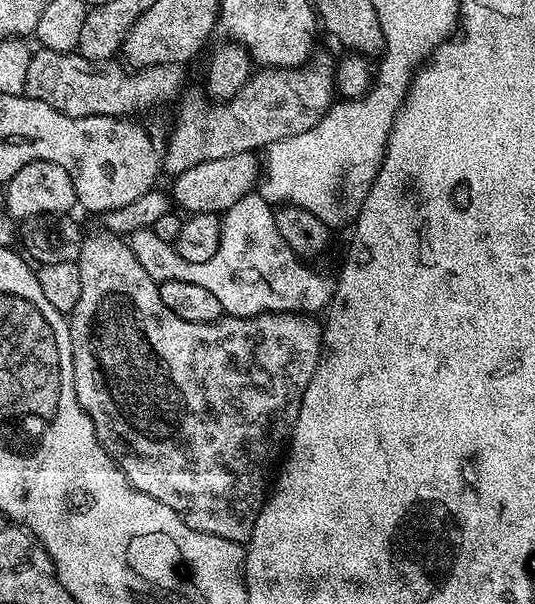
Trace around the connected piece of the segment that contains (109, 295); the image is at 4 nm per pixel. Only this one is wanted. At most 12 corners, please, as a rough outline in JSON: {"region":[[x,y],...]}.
{"region":[[82,239],[73,388],[129,484],[245,544],[323,331],[165,308]]}

